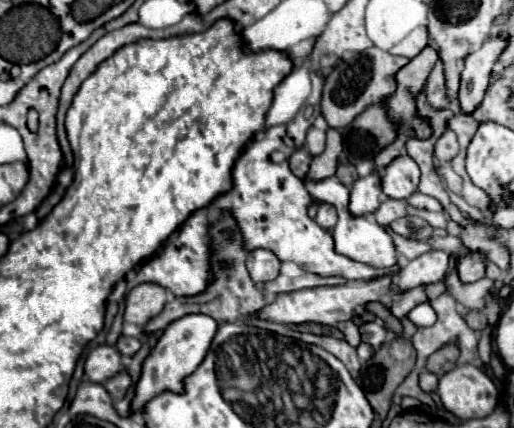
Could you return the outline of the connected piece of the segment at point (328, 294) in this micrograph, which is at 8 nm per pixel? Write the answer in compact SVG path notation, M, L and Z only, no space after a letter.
M378 278L368 282L366 286L354 286L354 284L342 284L342 286L322 286L322 288L304 288L294 290L286 294L276 294L276 298L262 308L262 312L254 312L256 318L278 322L278 324L304 324L304 322L316 322L324 326L336 326L342 320L350 320L354 314L354 308L364 306L366 302L378 300L380 296L388 296L390 290L390 278Z

